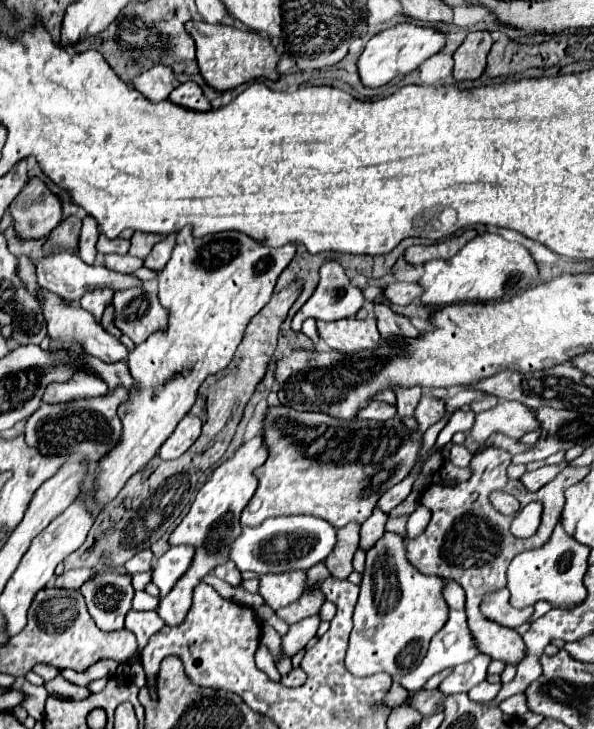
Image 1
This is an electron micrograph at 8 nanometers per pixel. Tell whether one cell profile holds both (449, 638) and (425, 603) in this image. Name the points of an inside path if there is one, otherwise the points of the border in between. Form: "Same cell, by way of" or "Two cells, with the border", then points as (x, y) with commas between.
Two cells, with the border (399, 680), (400, 677), (413, 671), (424, 660), (432, 637), (438, 631), (443, 630), (448, 620), (449, 610)

